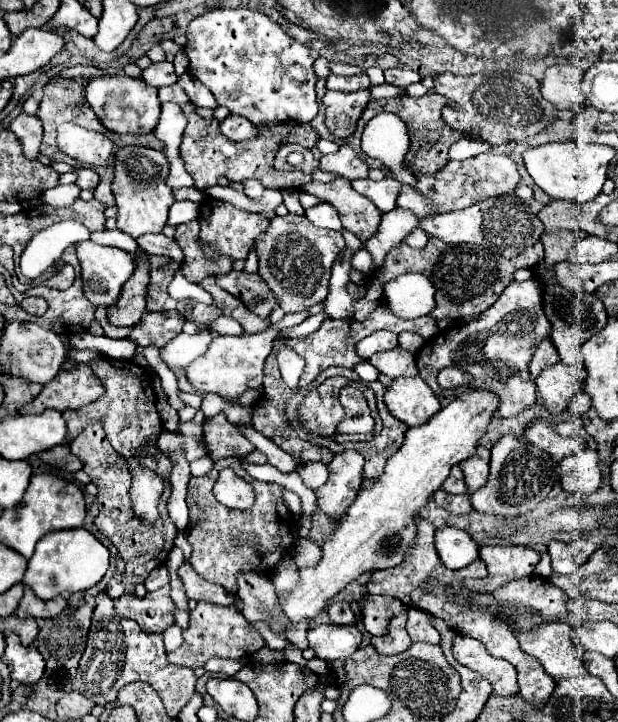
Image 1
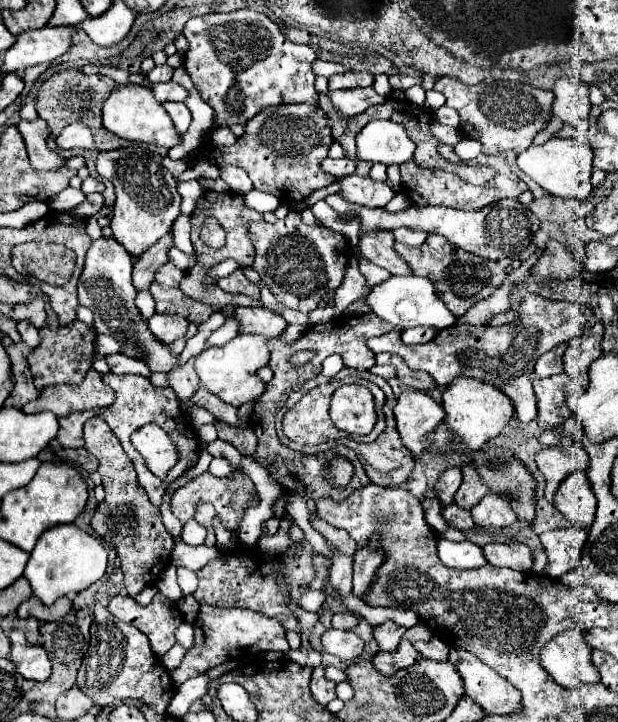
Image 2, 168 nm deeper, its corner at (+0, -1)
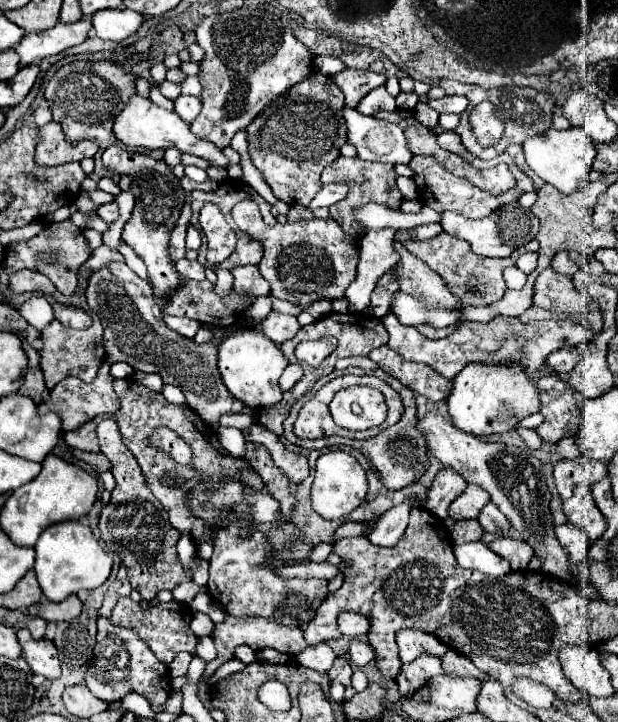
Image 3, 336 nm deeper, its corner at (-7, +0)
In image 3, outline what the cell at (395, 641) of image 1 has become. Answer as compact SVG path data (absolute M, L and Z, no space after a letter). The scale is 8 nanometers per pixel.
M420 654L414 662L404 664L400 668L400 674L396 678L400 694L412 694L414 690L418 690L418 686L422 686L422 682L430 680L432 676L442 674L442 666L440 666L440 658L436 658L434 654Z

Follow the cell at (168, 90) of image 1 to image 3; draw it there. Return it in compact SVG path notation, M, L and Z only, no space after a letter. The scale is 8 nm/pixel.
M164 80L162 84L158 84L158 88L160 88L162 96L166 96L166 98L170 98L170 100L176 100L176 98L180 96L180 84L172 84L172 82Z

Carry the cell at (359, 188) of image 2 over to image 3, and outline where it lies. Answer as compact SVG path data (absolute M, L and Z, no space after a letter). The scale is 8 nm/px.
M334 182L334 184L324 184L322 190L316 194L316 198L310 202L310 210L316 210L320 206L332 206L340 200L346 198L350 186L346 182Z

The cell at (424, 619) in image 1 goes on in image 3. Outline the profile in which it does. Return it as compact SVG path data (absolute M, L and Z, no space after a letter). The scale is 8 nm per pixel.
M448 650L442 656L442 668L450 676L474 676L474 678L484 678L484 674L470 662L470 658L458 654L456 650Z

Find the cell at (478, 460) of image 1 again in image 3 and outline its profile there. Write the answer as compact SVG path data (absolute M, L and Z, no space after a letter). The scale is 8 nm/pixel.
M468 484L468 488L450 504L450 518L452 520L464 520L464 518L478 518L482 506L490 502L490 496L486 490L482 490L476 484Z

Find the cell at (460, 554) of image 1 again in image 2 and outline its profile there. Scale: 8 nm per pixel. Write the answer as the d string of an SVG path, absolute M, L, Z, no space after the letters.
M441 539L437 549L439 549L439 559L447 567L475 569L475 567L483 567L487 563L487 559L483 555L483 549L475 543L471 543L471 541L453 543L453 541Z

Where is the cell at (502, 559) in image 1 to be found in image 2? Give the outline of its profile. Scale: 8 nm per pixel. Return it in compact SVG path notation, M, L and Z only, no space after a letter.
M489 543L483 547L487 561L493 567L509 567L515 571L529 571L533 563L531 549L523 543Z

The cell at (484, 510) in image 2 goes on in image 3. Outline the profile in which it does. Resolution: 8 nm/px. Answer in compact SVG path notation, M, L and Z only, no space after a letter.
M488 502L482 510L480 510L480 516L478 516L478 522L480 526L486 530L486 532L492 532L496 536L502 536L510 530L510 522L506 520L506 516L498 510L498 506L494 506L492 502Z

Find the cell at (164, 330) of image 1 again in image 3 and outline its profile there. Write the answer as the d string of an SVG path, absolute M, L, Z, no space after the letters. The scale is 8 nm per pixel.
M164 316L164 322L170 330L182 334L184 338L194 338L194 334L198 332L200 328L200 322L198 320L190 320L190 318L178 318L178 316Z

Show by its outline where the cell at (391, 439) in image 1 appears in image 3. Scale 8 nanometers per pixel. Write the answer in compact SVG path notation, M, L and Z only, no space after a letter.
M376 370L376 376L382 378L386 384L390 384L400 394L402 404L404 404L404 414L402 414L400 422L394 424L394 426L390 426L390 428L386 428L386 430L382 430L378 436L374 436L374 438L370 438L366 442L346 440L346 438L340 438L340 436L330 436L330 438L324 438L324 442L322 440L310 440L310 442L306 442L306 446L312 448L312 450L322 450L322 448L332 446L332 444L348 444L348 446L360 450L370 460L372 468L378 472L378 478L382 480L382 484L388 490L400 490L400 488L406 488L408 484L416 482L426 472L426 468L430 466L430 462L428 462L428 450L426 450L426 444L422 442L422 436L414 430L414 424L418 420L416 418L414 394L406 386L402 386L394 376L390 376L390 374L382 372L382 370Z

